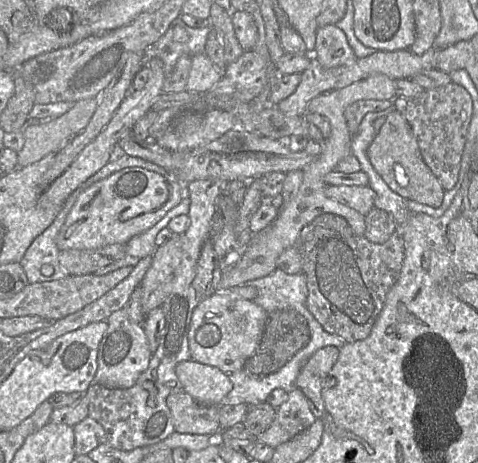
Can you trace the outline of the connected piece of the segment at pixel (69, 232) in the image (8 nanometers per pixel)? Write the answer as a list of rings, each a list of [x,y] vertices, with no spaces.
[[[142,167],[117,171],[80,193],[56,237],[56,245],[61,251],[127,244],[134,236],[153,227],[178,205],[185,196],[184,189],[185,185],[177,179],[167,179]]]

